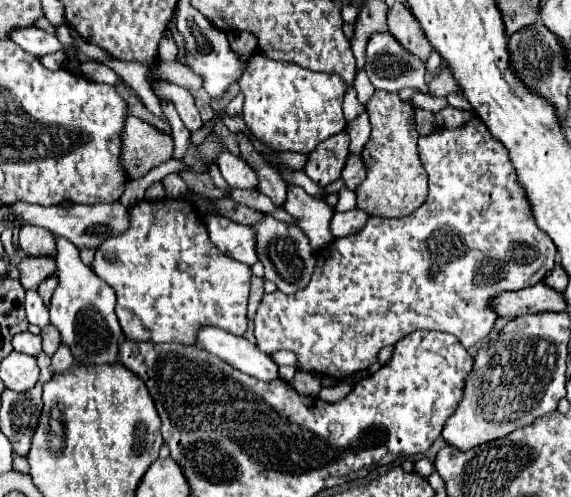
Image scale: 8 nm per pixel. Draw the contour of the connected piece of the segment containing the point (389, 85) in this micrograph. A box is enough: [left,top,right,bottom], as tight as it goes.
[364,32,426,92]

